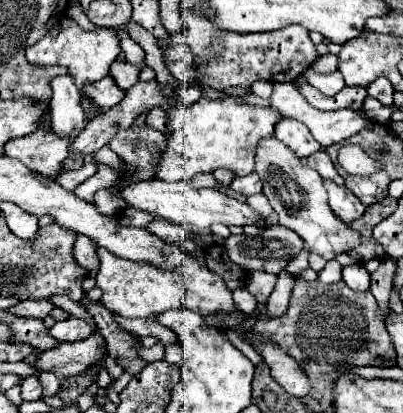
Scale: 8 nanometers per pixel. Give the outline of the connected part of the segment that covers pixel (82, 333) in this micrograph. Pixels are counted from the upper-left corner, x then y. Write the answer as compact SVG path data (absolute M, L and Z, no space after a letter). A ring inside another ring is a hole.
M66 319L66 321L58 321L52 329L50 335L54 335L54 339L58 341L80 341L90 337L96 331L96 327L84 319Z

